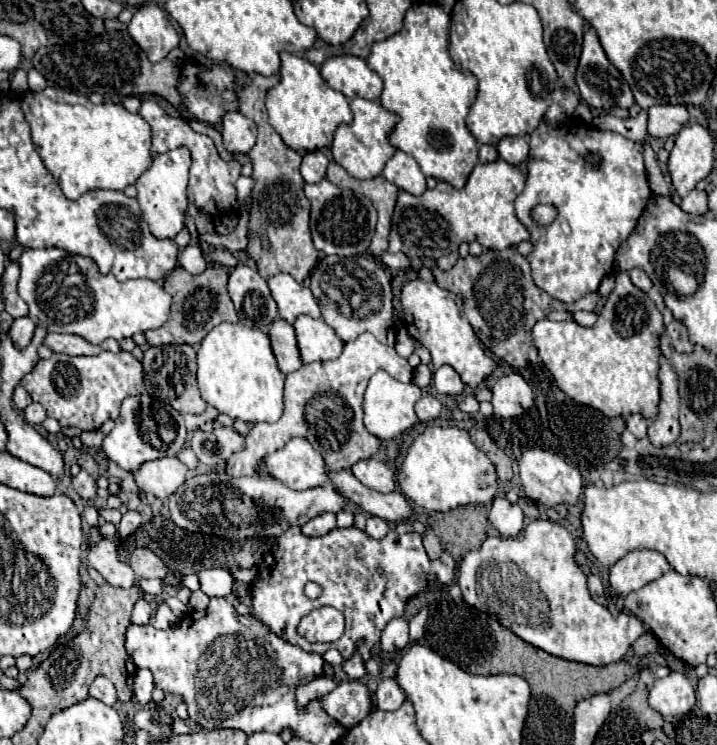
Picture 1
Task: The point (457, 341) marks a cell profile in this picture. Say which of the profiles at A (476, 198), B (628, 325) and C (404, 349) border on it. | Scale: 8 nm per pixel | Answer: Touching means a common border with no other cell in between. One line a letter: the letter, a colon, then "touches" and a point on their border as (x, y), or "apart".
A: apart
B: apart
C: touches (408, 332)

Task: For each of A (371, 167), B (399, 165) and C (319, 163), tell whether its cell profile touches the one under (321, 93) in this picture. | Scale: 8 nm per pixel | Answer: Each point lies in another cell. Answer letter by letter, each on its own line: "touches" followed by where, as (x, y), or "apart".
A: touches (343, 123)
B: apart
C: touches (312, 150)

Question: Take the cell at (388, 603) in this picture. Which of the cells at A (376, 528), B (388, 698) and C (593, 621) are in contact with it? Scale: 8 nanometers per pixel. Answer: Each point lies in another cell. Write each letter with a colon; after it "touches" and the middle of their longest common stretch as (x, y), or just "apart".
A: touches (376, 538)
B: apart
C: touches (456, 571)

